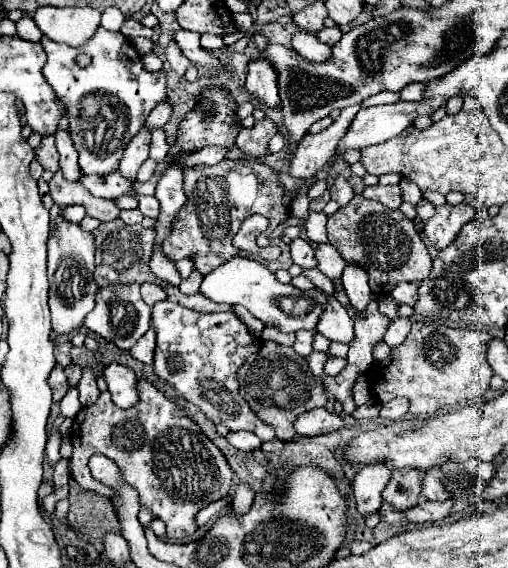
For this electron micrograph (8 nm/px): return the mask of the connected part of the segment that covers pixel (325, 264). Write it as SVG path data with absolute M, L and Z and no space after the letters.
M324 242L324 244L318 244L316 246L316 260L318 260L318 270L332 280L332 284L336 286L340 276L342 276L342 270L346 266L346 262L342 260L342 256L338 254L338 250L330 244L330 242Z

